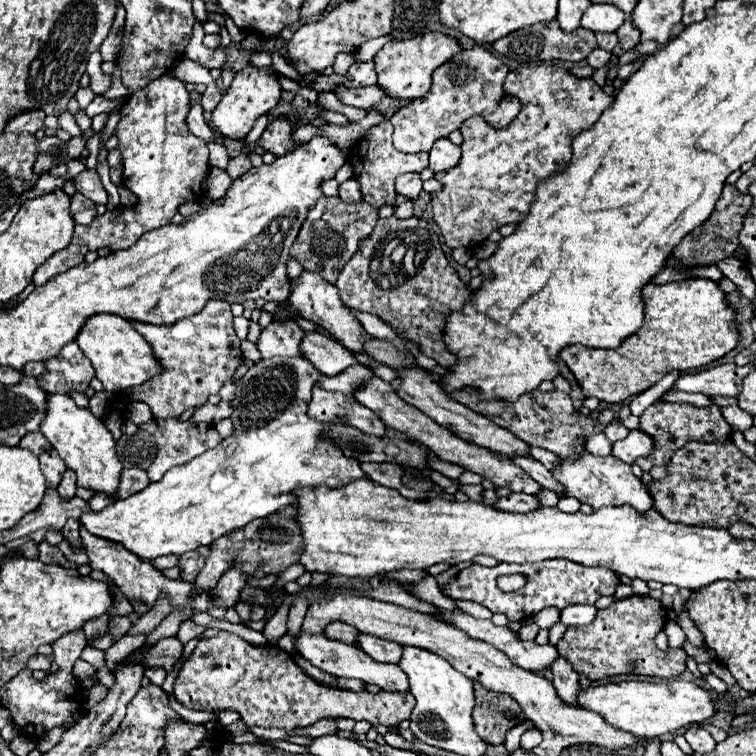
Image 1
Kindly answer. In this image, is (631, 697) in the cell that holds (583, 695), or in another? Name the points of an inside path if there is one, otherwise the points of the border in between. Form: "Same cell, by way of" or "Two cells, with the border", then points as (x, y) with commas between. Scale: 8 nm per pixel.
Same cell, by way of (607, 702)

